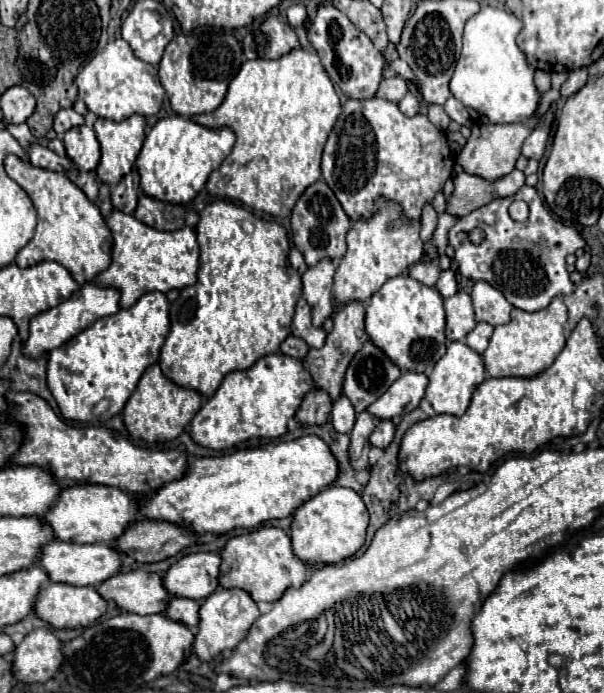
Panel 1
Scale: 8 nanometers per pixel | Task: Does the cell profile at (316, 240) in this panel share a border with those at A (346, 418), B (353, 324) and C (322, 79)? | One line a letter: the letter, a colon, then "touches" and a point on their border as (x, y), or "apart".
A: apart
B: apart
C: touches (301, 194)

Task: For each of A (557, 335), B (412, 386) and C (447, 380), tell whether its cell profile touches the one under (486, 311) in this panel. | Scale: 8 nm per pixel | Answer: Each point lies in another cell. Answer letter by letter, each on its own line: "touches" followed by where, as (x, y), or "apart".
A: touches (505, 322)
B: apart
C: apart

